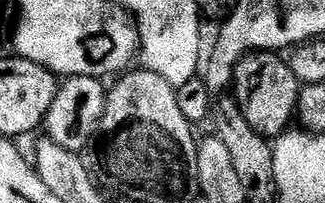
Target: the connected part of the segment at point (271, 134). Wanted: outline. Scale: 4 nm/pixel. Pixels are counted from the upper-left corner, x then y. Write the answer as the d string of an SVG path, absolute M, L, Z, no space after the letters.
M275 52L246 54L235 66L233 75L233 97L241 108L245 120L253 124L258 134L274 140L288 133L290 122L294 123L299 108L301 83L293 76L293 68L286 57Z

